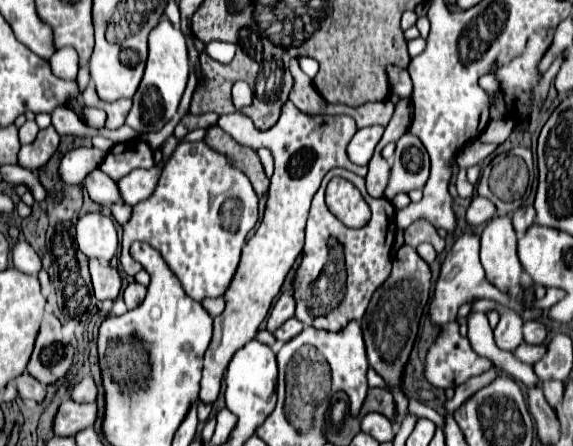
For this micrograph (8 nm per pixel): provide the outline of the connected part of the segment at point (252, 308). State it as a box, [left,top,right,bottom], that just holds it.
[201,100,367,403]

